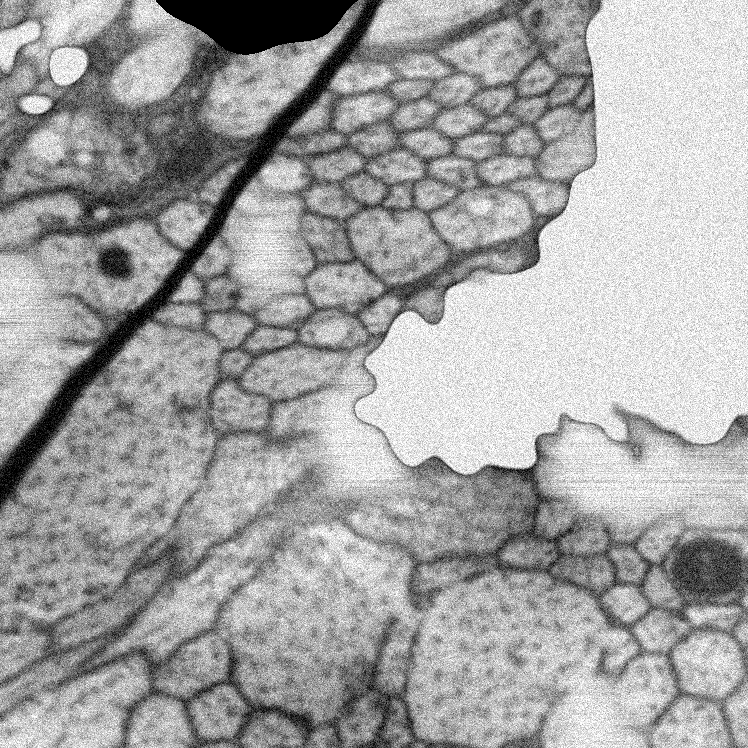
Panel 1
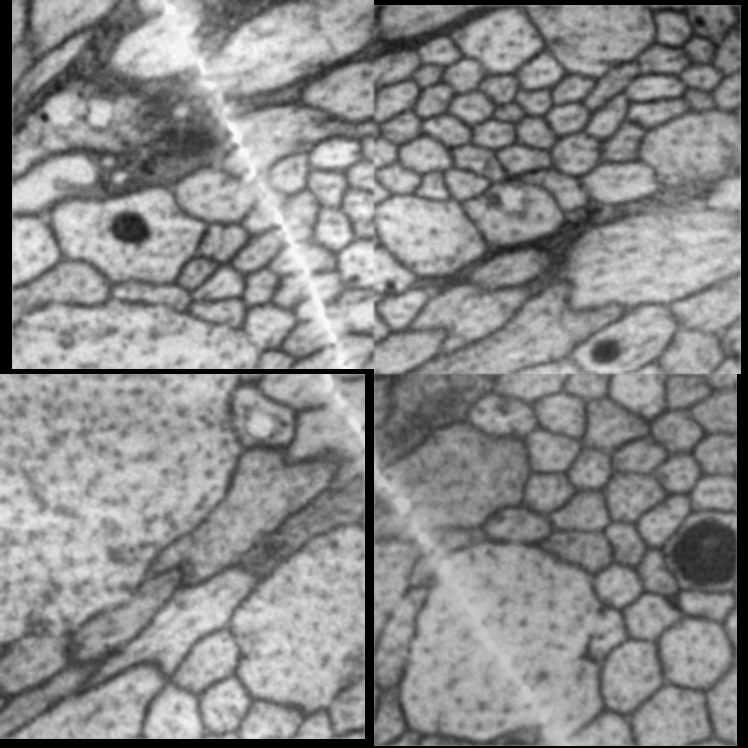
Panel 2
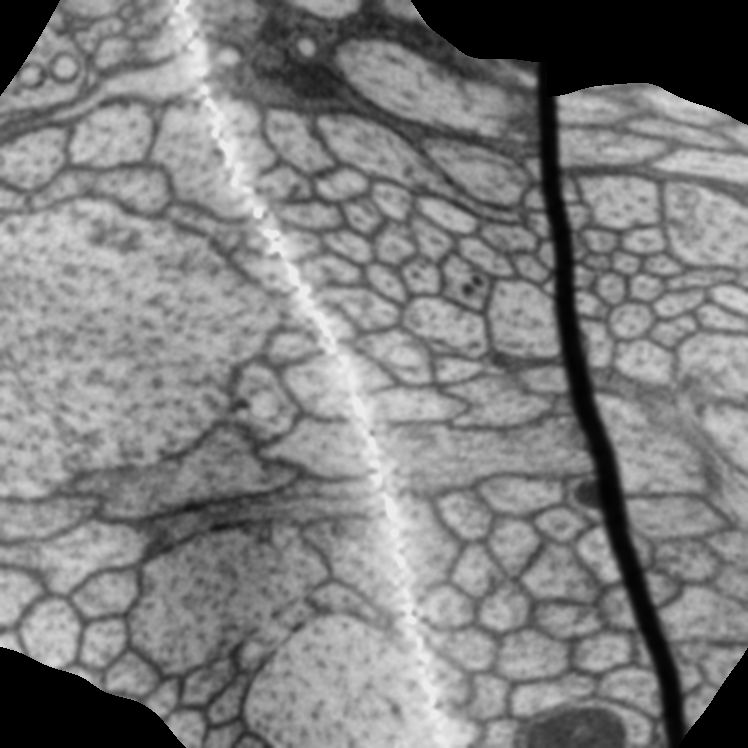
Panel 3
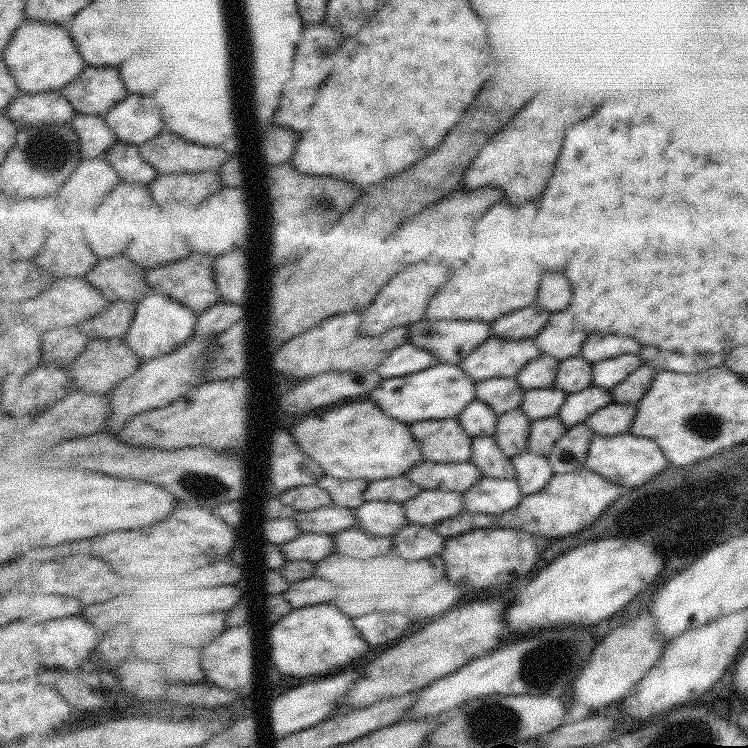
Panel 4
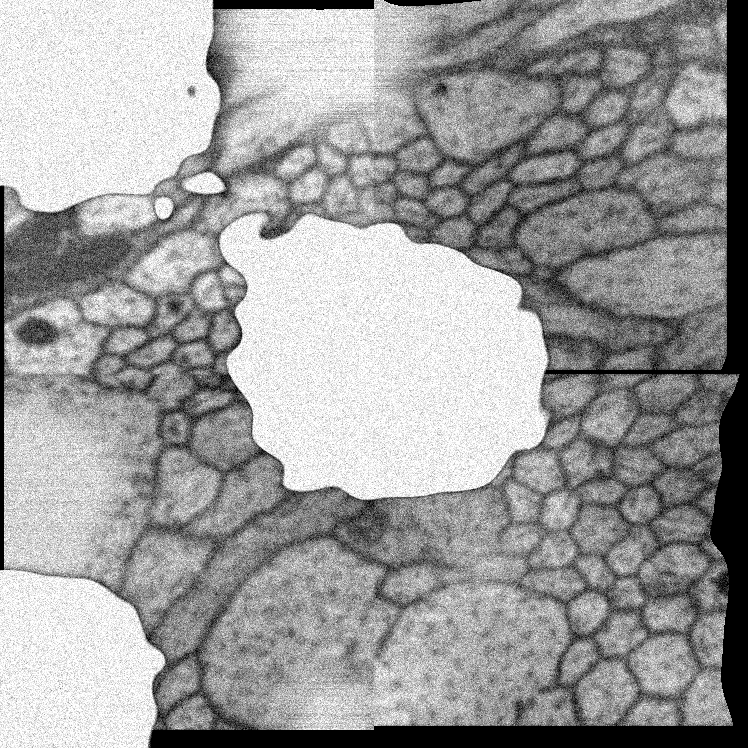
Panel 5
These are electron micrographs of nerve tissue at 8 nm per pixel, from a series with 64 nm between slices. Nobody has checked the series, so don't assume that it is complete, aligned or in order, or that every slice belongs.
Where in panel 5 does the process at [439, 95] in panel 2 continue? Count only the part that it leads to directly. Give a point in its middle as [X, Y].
[341, 195]

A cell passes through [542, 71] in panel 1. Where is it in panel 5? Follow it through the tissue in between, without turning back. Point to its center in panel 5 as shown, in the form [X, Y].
[421, 157]

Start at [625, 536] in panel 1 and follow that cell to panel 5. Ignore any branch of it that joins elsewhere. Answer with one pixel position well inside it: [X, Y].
[596, 529]

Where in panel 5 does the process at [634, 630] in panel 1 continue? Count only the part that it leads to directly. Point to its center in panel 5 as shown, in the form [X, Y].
[621, 633]

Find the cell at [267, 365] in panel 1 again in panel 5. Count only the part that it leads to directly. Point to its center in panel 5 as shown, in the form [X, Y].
[226, 438]

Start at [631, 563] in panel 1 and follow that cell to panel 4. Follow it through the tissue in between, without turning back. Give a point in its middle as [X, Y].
[123, 155]

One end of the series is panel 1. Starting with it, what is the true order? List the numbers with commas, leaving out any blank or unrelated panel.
1, 2, 3, 4, 5

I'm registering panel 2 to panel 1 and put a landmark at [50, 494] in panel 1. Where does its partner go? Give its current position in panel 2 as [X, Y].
[70, 489]

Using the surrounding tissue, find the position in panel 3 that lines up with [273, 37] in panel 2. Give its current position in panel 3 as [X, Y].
[413, 73]

